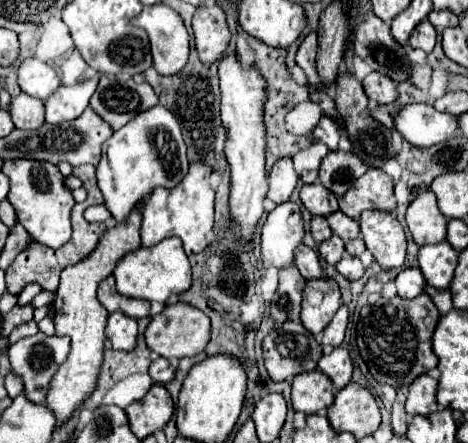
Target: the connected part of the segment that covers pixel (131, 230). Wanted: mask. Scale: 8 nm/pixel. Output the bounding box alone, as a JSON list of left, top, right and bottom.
[46,204,142,426]

